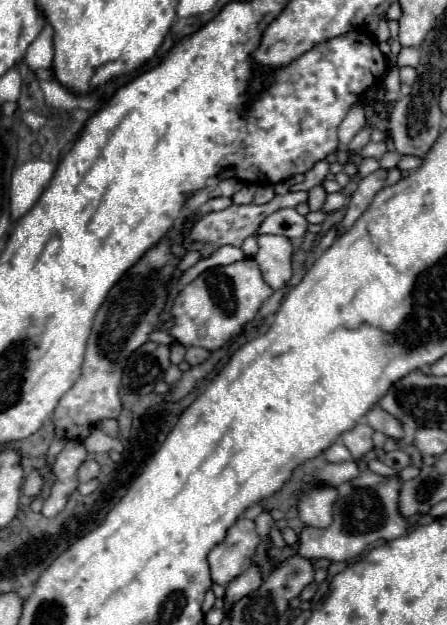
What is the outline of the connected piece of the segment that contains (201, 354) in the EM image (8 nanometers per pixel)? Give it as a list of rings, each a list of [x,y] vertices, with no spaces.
[[[187,348],[185,360],[187,360],[191,366],[195,366],[197,360],[207,360],[209,356],[211,356],[211,352],[205,350],[205,348]]]

